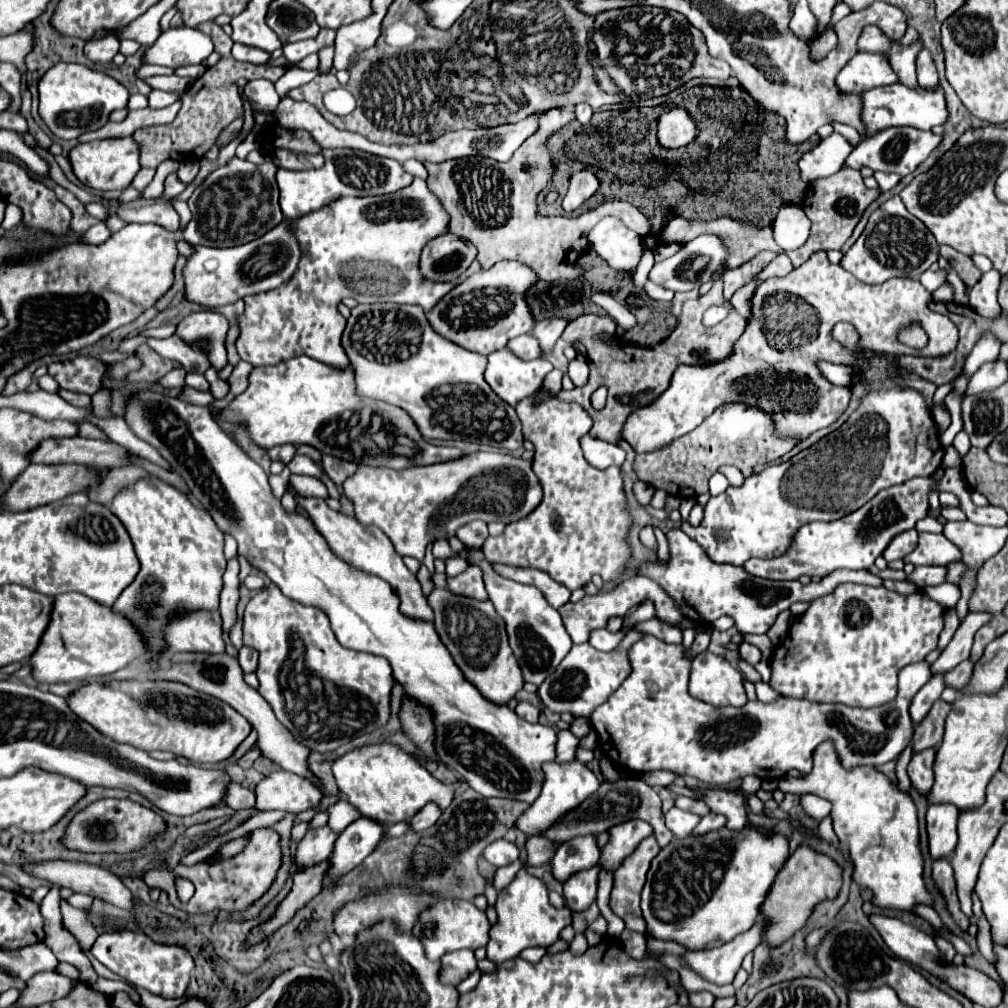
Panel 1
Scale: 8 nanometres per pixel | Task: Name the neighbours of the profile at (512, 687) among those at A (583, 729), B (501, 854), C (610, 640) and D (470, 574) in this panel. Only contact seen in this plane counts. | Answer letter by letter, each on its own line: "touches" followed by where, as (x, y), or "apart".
A: apart
B: apart
C: apart
D: touches (465, 596)

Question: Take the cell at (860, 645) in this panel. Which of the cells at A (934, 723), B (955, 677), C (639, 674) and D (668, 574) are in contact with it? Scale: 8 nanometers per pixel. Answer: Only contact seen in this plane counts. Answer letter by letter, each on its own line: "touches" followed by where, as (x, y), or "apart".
A: apart
B: apart
C: touches (840, 702)
D: touches (843, 583)

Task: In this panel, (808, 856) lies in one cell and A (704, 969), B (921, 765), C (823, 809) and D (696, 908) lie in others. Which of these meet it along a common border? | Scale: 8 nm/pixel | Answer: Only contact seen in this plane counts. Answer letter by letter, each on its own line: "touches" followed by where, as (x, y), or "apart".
A: touches (770, 924)
B: apart
C: apart
D: touches (773, 882)

